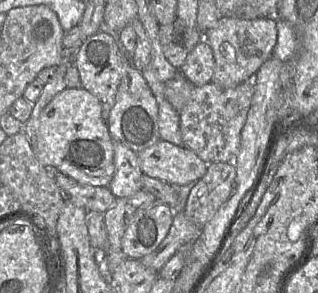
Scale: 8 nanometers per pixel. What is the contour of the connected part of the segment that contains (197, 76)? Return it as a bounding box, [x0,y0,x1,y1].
[179,38,215,86]

